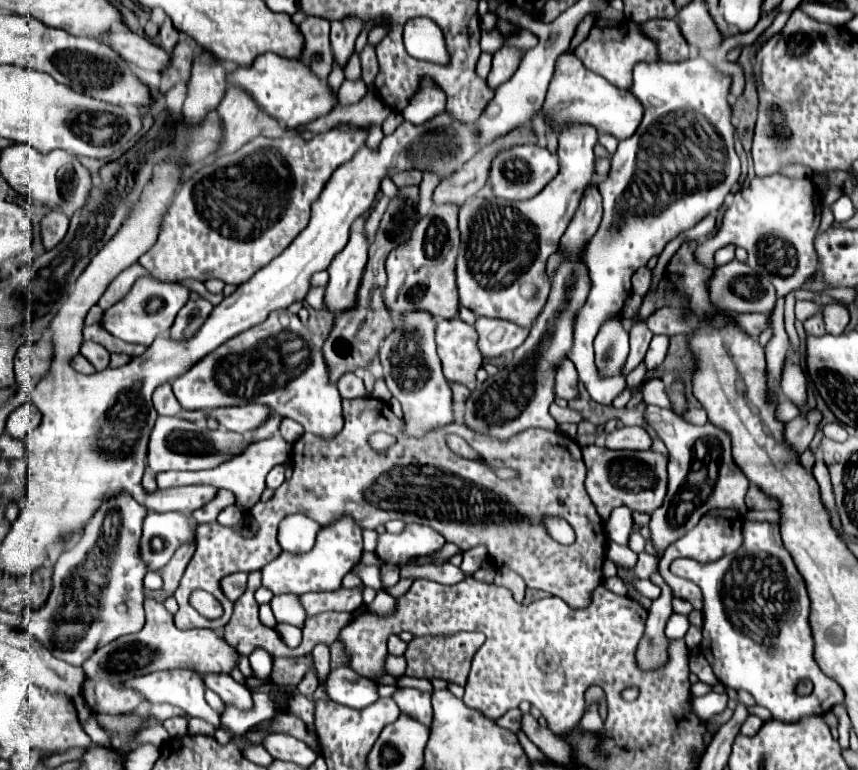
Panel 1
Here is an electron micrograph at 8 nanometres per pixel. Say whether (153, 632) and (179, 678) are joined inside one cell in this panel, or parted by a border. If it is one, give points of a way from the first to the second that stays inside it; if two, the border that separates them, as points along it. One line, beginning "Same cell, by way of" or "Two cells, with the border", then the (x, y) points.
Two cells, with the border (123, 685), (131, 678), (141, 677), (161, 670), (189, 669), (203, 676)

